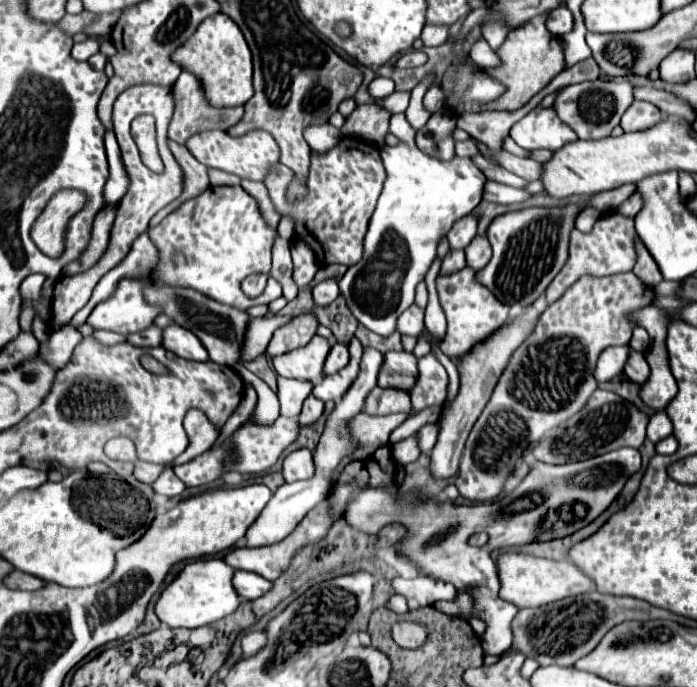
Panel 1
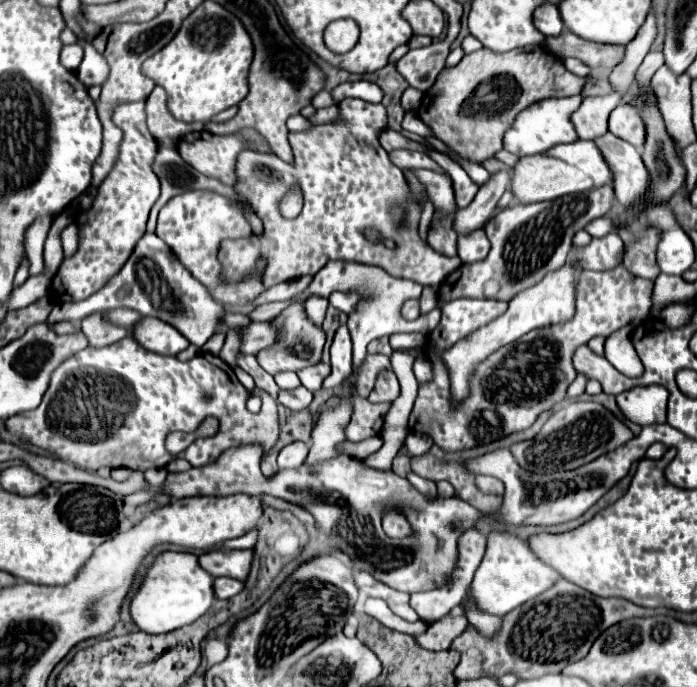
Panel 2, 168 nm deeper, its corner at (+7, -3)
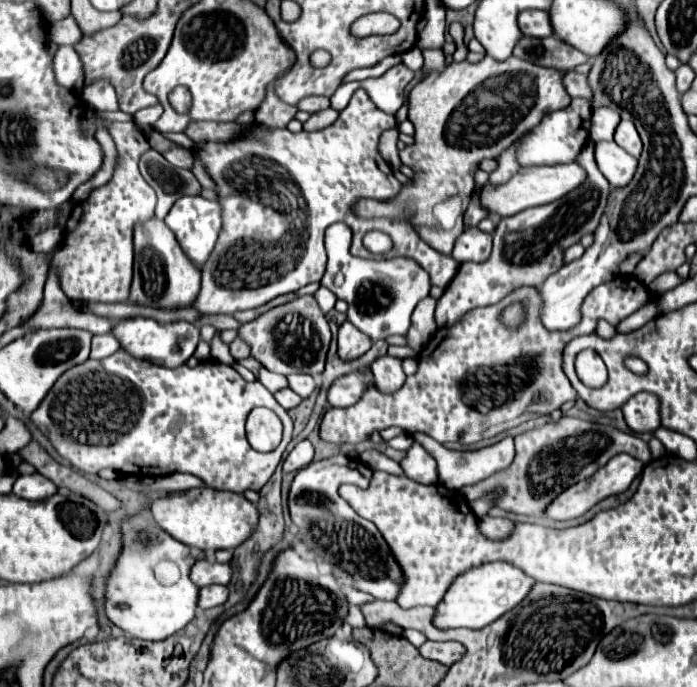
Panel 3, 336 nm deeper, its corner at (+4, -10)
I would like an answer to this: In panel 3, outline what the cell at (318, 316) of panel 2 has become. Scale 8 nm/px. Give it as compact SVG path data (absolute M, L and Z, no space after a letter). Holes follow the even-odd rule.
M319 287L319 291L315 293L315 299L317 299L323 313L329 313L335 307L335 301L337 301L337 297L327 287Z

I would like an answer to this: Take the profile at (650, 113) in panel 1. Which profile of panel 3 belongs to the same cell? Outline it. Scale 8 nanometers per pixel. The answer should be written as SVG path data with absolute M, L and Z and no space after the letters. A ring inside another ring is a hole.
M623 119L619 123L619 127L615 129L615 143L621 145L623 149L627 149L633 157L641 155L641 139L639 139L639 133L631 121Z

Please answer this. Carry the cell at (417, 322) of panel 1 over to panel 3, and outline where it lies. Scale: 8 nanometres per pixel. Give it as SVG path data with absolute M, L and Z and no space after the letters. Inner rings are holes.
M427 297L415 307L411 315L411 329L407 333L407 341L409 341L409 347L415 349L417 353L427 345L427 341L437 329L433 311L435 311L435 299Z

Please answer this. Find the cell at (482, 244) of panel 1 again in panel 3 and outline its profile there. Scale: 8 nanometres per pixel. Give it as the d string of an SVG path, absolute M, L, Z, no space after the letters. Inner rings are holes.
M465 229L461 233L461 237L455 243L455 249L451 253L451 257L459 263L463 261L487 261L491 255L491 235L473 229Z

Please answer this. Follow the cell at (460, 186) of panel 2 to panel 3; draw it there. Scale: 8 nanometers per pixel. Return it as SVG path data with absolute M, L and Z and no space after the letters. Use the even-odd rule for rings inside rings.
M471 199L469 207L465 211L465 223L477 223L477 221L481 221L485 217L493 217L493 215L487 209L483 209L477 199Z

